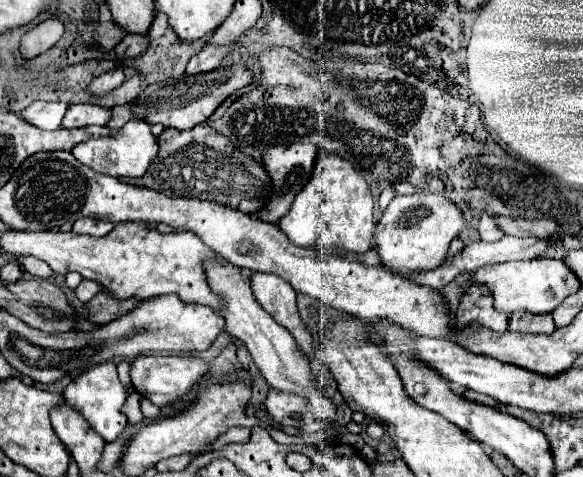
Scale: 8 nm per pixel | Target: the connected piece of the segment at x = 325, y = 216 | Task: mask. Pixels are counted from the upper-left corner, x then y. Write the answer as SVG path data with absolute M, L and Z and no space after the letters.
M320 150L314 164L314 174L302 192L294 198L290 210L278 222L280 230L296 246L326 246L326 248L344 248L350 252L366 252L374 236L374 218L372 218L374 198L368 182L354 170L348 160L334 156L334 152Z

